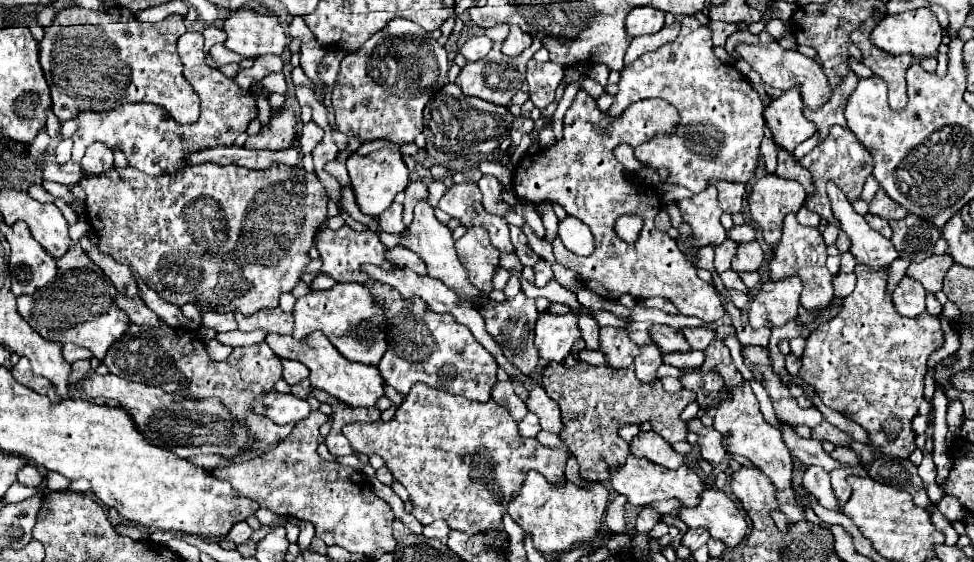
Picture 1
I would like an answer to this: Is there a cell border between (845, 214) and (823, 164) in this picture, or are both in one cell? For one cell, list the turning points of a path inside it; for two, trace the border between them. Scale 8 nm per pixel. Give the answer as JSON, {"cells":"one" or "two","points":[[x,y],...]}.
{"cells":"two","points":[[841,229],[840,222],[832,213],[831,201],[826,191],[827,182],[833,181],[837,188],[852,203]]}

